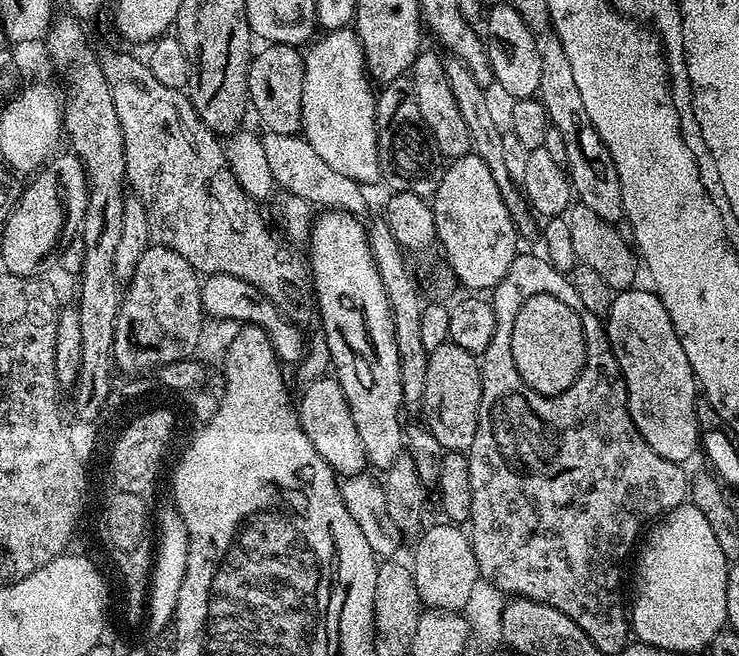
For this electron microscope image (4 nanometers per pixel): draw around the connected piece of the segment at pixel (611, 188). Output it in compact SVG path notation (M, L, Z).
M537 32L536 45L538 58L542 58L542 78L538 98L546 110L551 127L562 134L562 142L566 142L566 171L572 181L572 191L579 203L590 206L598 218L607 224L616 224L625 219L622 206L622 186L618 182L618 170L614 166L614 158L610 158L610 150L602 142L598 130L594 130L594 122L590 122L590 114L586 114L586 106L582 102L582 94L578 94L578 85L574 78L574 70L570 67L570 58L566 58L566 50L562 50L562 42L558 34Z

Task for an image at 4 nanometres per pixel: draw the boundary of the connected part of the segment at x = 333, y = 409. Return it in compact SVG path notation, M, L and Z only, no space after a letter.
M331 375L316 380L298 400L300 425L306 430L306 438L314 445L314 450L322 454L322 458L332 467L337 477L363 476L369 467L366 450L362 446L362 438L354 427L354 414L350 414L350 406L346 402L346 394L342 394L342 386Z

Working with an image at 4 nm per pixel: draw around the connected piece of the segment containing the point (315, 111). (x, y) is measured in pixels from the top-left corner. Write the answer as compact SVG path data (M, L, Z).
M351 27L325 31L323 35L307 49L309 52L303 53L302 136L331 169L354 174L362 185L379 185L382 177L376 141L377 93L364 65L360 40Z

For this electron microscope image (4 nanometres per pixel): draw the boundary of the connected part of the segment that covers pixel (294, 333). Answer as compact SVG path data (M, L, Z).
M211 274L200 286L200 307L216 320L237 320L240 326L255 326L272 339L281 365L296 364L304 356L304 336L301 325L287 320L268 296L262 295L250 282L234 274Z

